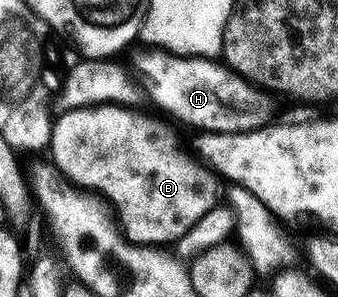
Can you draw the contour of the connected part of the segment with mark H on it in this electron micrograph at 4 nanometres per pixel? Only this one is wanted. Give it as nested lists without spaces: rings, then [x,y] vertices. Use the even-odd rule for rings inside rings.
[[[159,47],[142,48],[144,49],[135,48],[135,53],[130,57],[134,64],[133,72],[145,96],[147,93],[163,109],[163,114],[171,113],[166,115],[175,122],[183,121],[184,124],[191,125],[194,131],[208,133],[250,133],[253,129],[271,124],[274,101],[270,97],[273,96],[221,60],[184,57],[180,53],[171,53]]]

